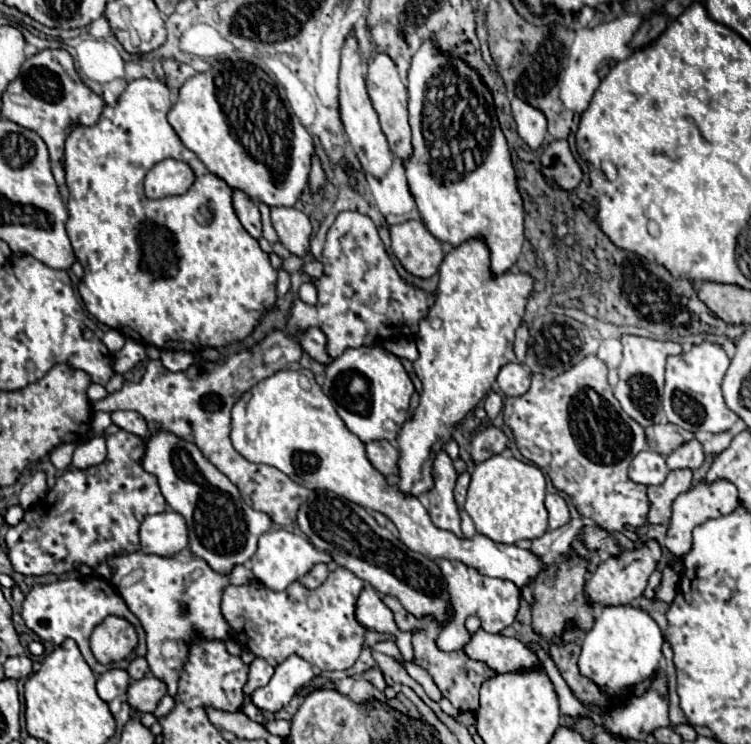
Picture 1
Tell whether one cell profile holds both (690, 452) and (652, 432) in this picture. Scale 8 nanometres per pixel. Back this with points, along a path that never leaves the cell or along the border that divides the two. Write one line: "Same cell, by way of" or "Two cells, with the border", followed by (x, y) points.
Two cells, with the border (664, 456), (670, 455), (676, 448), (698, 437)

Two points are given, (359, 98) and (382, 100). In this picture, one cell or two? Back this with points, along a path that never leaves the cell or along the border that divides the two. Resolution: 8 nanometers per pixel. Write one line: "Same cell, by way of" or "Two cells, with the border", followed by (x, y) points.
Two cells, with the border (366, 79), (366, 88), (369, 92), (373, 109), (377, 112), (381, 129), (387, 138), (392, 155)

